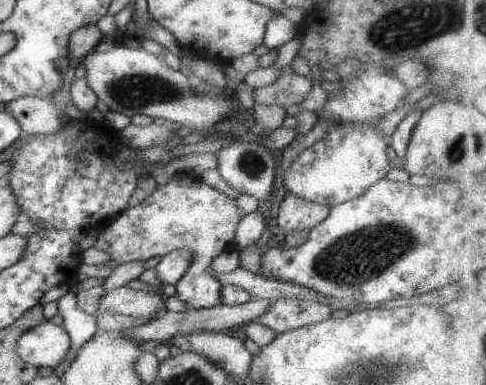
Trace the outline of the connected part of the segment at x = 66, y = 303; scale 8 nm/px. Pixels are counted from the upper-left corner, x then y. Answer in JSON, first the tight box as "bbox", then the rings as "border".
{"bbox":[58,291,98,360],"border":[[[69,291],[58,300],[58,314],[64,319],[63,328],[71,341],[65,360],[72,360],[98,332],[94,315],[88,315],[78,309],[76,294]]]}

